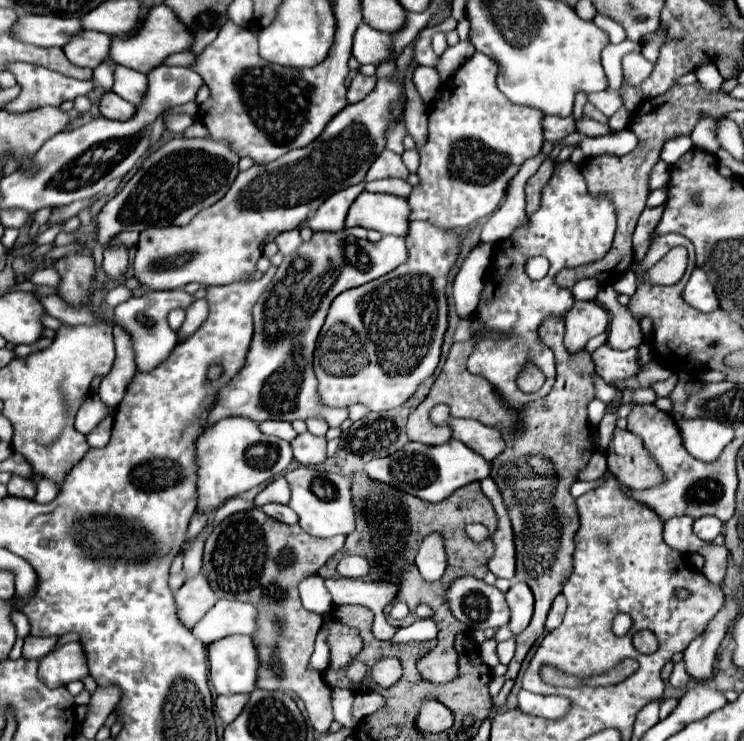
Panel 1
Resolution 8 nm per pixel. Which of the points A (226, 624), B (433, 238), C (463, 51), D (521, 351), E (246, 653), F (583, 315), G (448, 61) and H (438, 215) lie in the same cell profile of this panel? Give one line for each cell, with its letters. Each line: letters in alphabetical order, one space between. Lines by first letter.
A
B
C G
D
E
F
H

